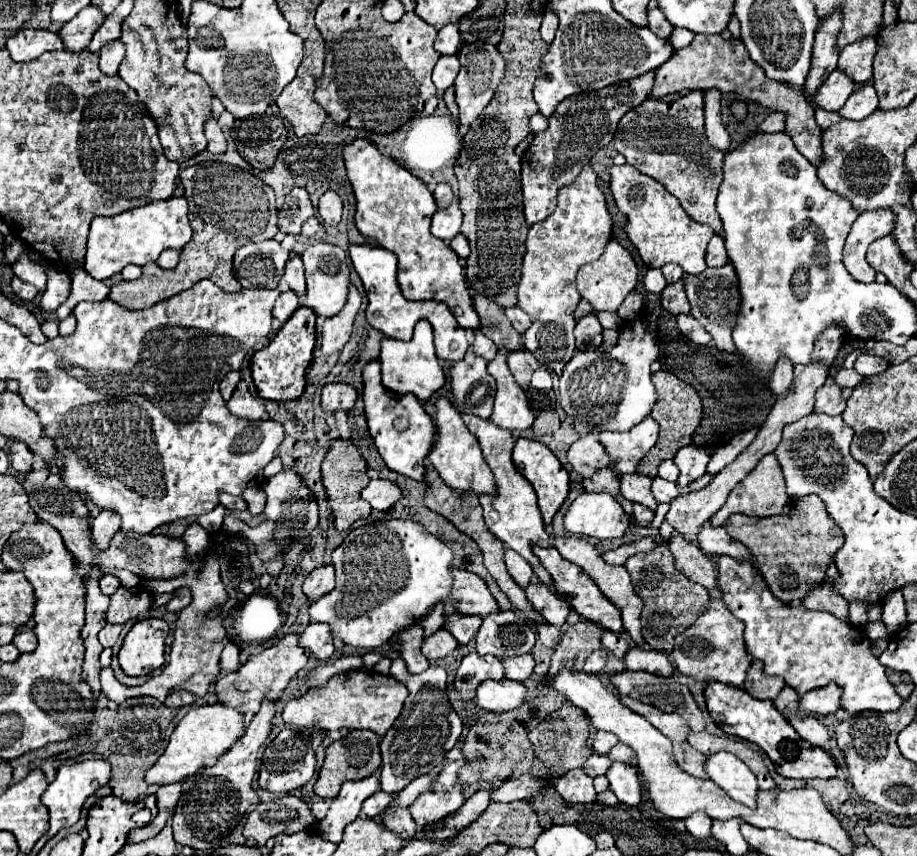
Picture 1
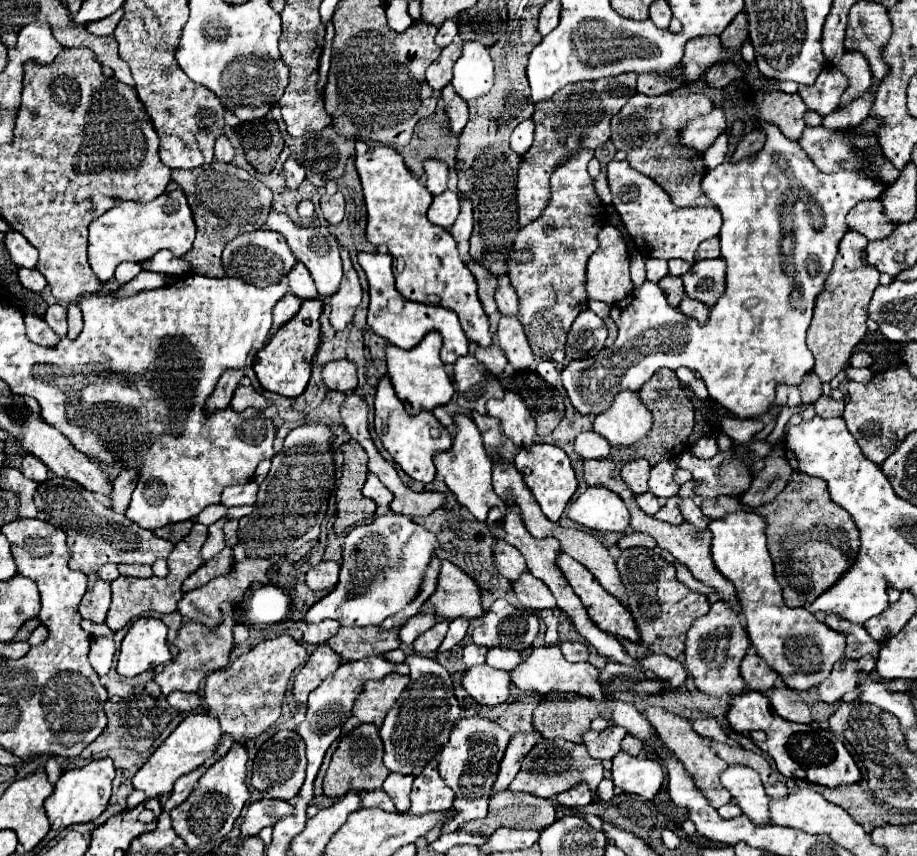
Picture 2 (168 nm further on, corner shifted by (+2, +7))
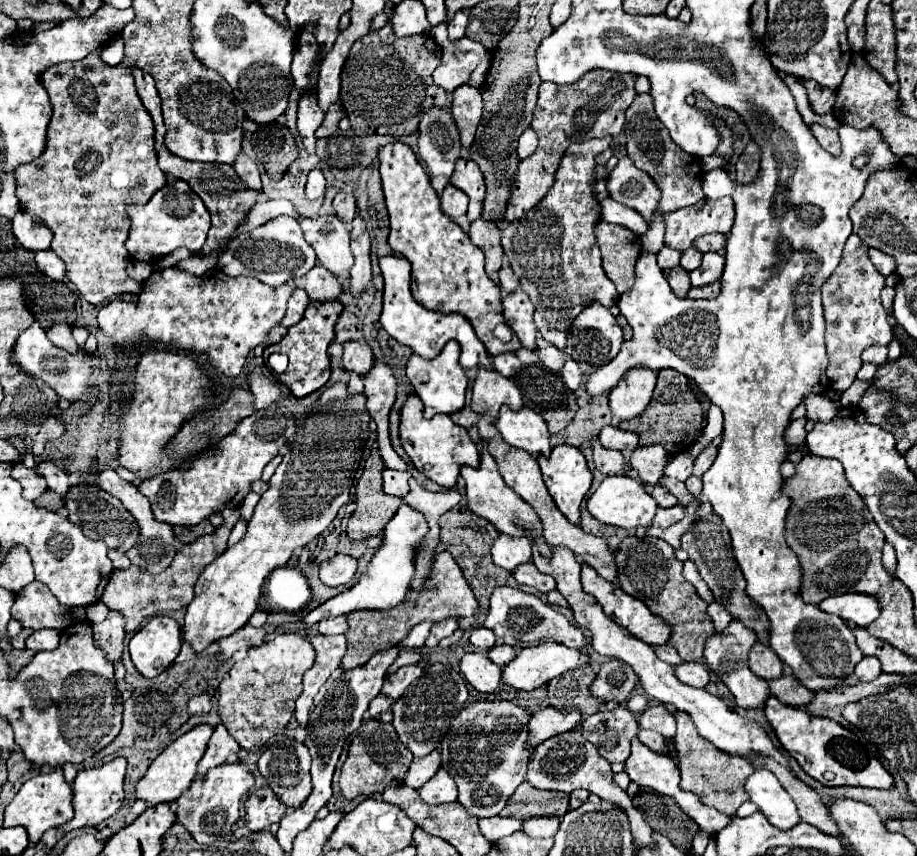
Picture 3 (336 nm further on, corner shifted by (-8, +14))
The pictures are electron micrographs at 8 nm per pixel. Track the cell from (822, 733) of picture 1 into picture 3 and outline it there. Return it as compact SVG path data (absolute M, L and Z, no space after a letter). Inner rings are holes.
M783 675L779 679L769 681L771 695L775 695L781 703L795 707L795 709L807 709L807 705L813 699L813 691L803 687L801 683L791 683L797 681L793 675Z

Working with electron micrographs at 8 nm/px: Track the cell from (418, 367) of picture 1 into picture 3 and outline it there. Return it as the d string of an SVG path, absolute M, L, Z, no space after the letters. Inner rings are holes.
M449 341L443 351L435 359L423 359L417 353L413 353L405 365L407 379L411 381L415 393L423 401L425 409L423 415L431 419L437 413L455 413L465 405L465 391L467 391L467 375L463 367L459 365L459 343Z

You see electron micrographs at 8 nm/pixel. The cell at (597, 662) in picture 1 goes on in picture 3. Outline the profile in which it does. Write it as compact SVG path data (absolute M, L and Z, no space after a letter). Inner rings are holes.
M497 587L491 595L491 607L487 613L487 619L483 623L487 629L491 629L497 635L499 643L511 645L515 649L531 647L541 641L559 641L569 647L575 647L583 651L587 647L587 639L581 633L579 627L573 627L557 609L543 603L539 597L523 593L513 587Z

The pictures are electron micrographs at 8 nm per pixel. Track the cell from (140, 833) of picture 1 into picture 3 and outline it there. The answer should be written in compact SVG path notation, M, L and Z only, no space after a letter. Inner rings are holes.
M219 723L213 731L213 737L209 739L209 747L207 747L203 759L197 765L197 777L203 777L205 771L209 771L211 767L225 763L231 751L239 751L239 743L233 737L229 737L227 729Z

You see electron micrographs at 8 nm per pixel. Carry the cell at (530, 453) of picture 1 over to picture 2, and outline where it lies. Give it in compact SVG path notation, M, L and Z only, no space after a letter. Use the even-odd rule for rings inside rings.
M535 444L531 448L521 448L519 450L519 454L515 458L515 466L523 474L525 484L533 492L533 496L539 502L543 514L551 522L559 522L567 502L571 500L571 496L577 490L577 478L575 478L575 472L573 472L573 466L571 466L567 454L561 448L551 446L551 444Z

